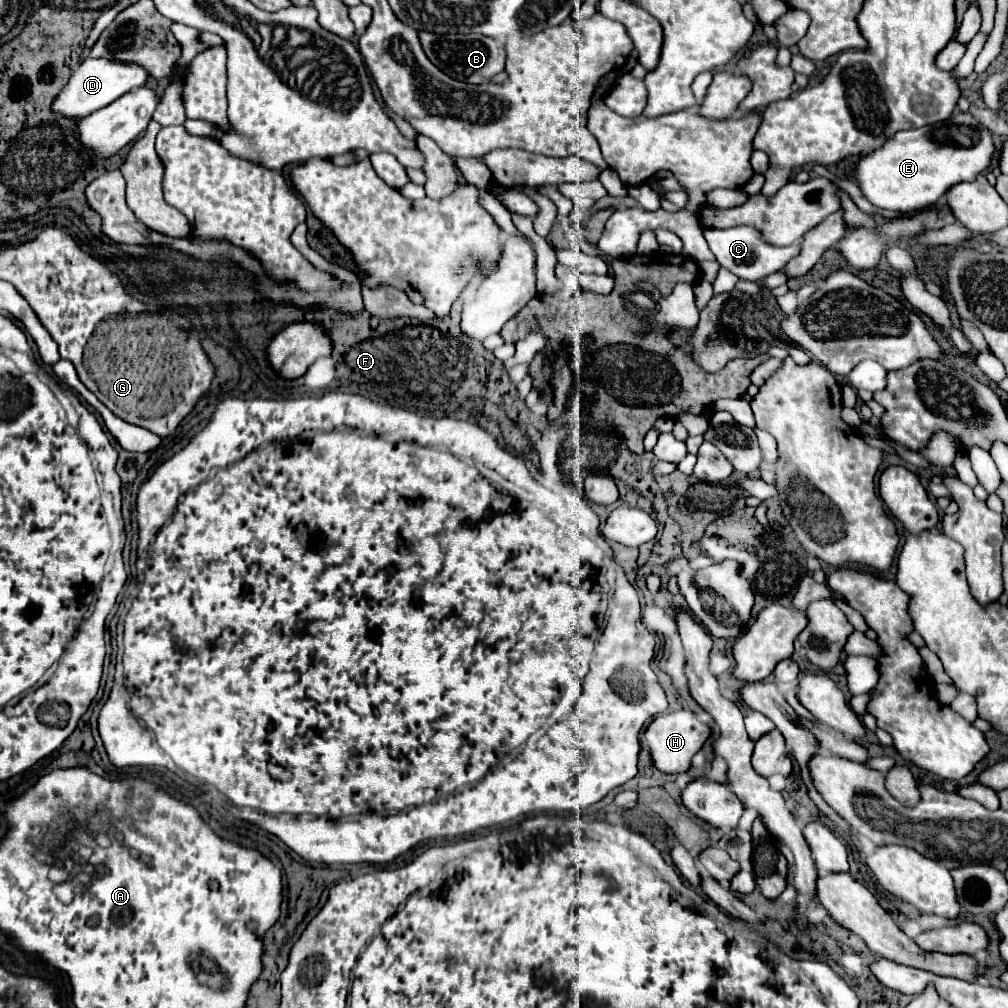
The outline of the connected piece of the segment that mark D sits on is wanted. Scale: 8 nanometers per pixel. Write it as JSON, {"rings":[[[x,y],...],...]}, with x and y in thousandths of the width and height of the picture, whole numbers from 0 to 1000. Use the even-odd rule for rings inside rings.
{"rings":[[[86,59],[70,72],[66,84],[57,92],[57,96],[51,102],[51,112],[61,114],[64,118],[80,120],[92,110],[106,106],[126,90],[144,84],[144,80],[146,72],[142,72],[136,64],[122,64],[120,61],[106,61],[106,59]]]}

